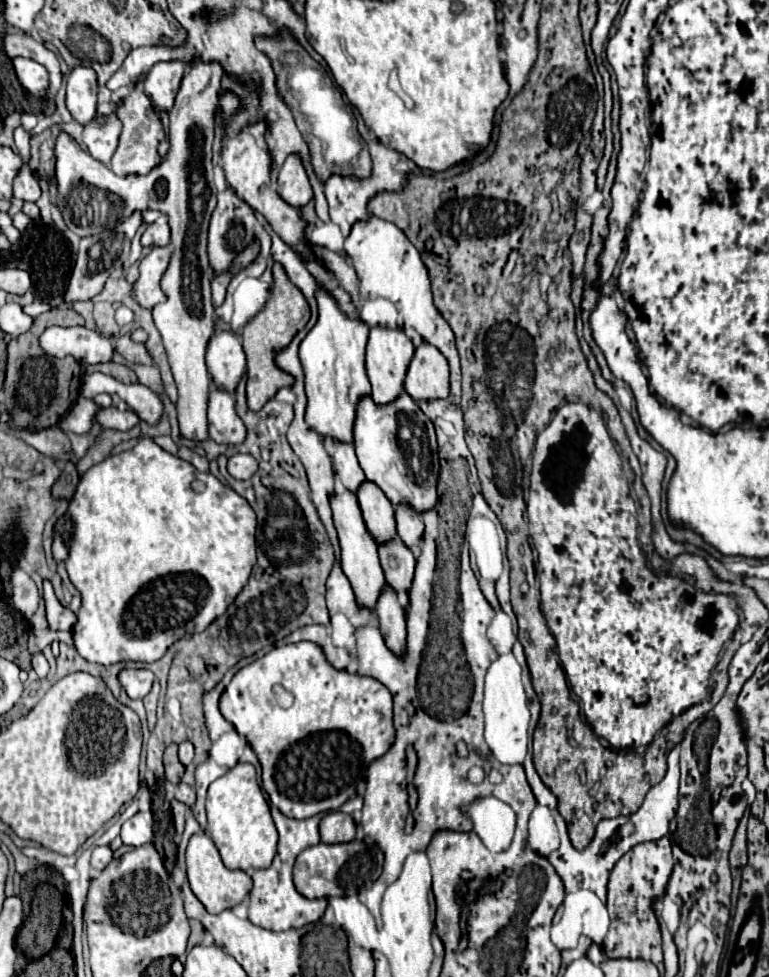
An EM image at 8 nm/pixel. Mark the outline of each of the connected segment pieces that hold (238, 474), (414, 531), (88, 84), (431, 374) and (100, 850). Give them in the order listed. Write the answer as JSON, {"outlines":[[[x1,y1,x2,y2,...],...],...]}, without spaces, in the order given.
{"outlines":[[[236,453,228,459,228,473,234,479,250,479,258,471,258,461,248,453]],[[398,505,396,511,396,531,398,537,408,545,408,547,416,547,422,543,422,533,424,533,424,523,422,523,422,515,414,513,414,509,410,509,410,505]],[[74,67,66,75,66,105,72,117,86,125,96,115,96,95,98,83,96,73,90,67]],[[430,343,416,347,408,365,404,389,412,399,446,399,448,397,448,361]],[[94,847,94,851,92,851,92,861,90,861,90,867,92,867,92,869,100,871,100,869,104,869,110,861,112,861,112,851,110,851,110,847]]]}

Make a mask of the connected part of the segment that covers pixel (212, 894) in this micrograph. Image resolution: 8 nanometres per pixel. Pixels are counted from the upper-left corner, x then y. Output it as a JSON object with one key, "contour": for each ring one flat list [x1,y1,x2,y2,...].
{"contour":[[198,831,190,837,186,847,186,867,188,867,188,881,192,887,192,893,202,901,208,913,222,913,224,909,238,905,252,889,252,879,246,871,240,871,240,869,232,871,224,867,214,841,204,831]]}

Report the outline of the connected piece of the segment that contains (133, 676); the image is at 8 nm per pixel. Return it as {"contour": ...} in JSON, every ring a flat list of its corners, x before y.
{"contour":[[124,669,120,683,130,699,142,699,152,689,154,673,150,669]]}

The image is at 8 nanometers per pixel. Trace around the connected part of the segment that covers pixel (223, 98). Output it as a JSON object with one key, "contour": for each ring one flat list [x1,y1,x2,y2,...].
{"contour":[[230,93,220,95,220,107,218,107,218,109,222,111,224,117,232,115,234,111,238,111,238,97,234,97,234,95,230,95]]}

